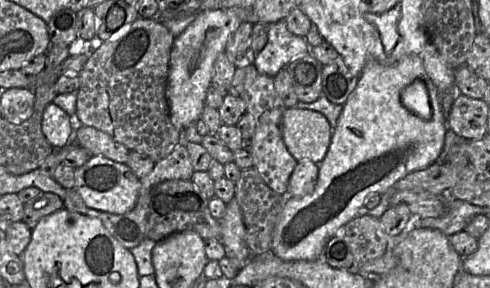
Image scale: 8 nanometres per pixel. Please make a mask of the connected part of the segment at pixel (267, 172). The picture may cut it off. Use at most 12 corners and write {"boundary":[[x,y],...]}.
{"boundary":[[258,74],[239,96],[255,120],[253,167],[287,194],[298,161],[282,137],[286,106],[273,77]]}

